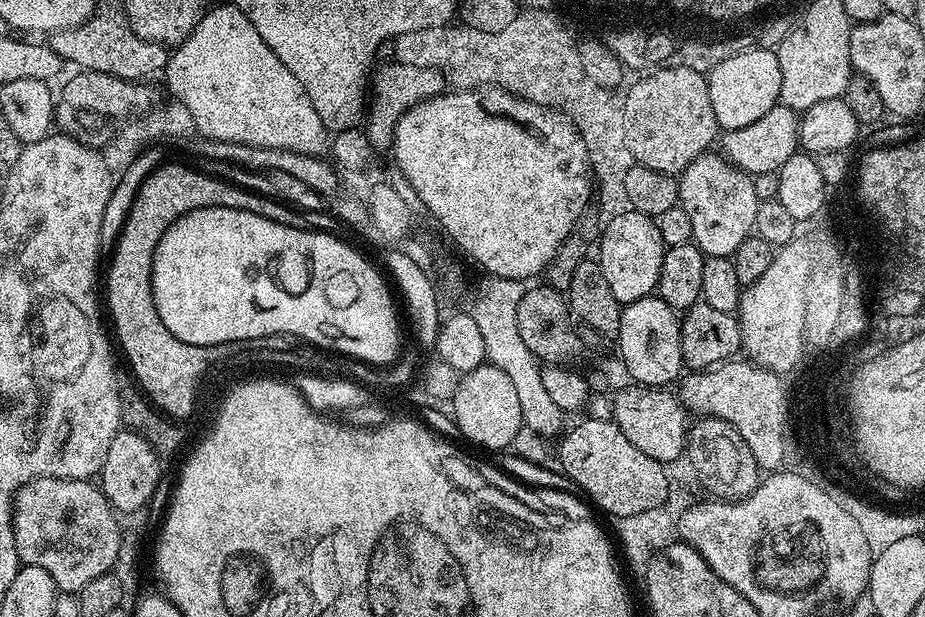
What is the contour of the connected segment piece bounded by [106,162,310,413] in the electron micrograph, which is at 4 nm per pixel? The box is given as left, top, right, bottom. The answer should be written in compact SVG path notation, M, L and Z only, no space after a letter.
M164 162L159 168L156 168L148 177L141 183L139 190L137 191L136 197L132 207L130 208L129 216L126 218L128 228L122 226L124 231L123 240L121 240L118 248L111 253L110 259L107 261L110 266L112 273L106 280L106 286L108 286L108 308L106 304L106 312L112 315L112 324L116 327L116 336L120 339L120 348L124 351L124 356L128 359L128 364L132 367L131 375L134 377L135 383L138 385L141 392L145 397L153 404L163 404L165 408L168 408L170 412L184 413L188 412L189 404L192 404L192 389L193 385L196 384L197 373L201 372L208 361L212 360L213 357L220 357L221 354L225 353L225 349L221 349L217 345L212 345L207 348L206 346L196 346L192 344L185 344L178 338L174 338L174 334L170 334L170 330L166 330L166 326L162 326L162 318L158 318L158 310L154 304L154 298L152 297L152 254L154 249L158 246L158 242L162 238L162 234L170 227L179 216L185 216L187 212L192 210L198 210L199 208L209 208L210 206L222 206L223 208L237 208L238 210L250 210L250 214L262 214L262 218L270 218L270 222L282 222L282 226L294 226L295 228L306 228L309 227L310 221L303 216L300 212L295 212L292 208L287 208L284 204L279 204L276 200L271 200L268 196L259 196L256 192L247 192L244 188L239 188L236 184L227 184L224 180L215 180L212 176L203 176L196 168L187 168L184 164L170 164L170 162Z

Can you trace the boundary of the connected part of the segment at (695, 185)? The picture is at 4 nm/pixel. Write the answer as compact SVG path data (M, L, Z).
M709 150L703 156L694 158L690 166L686 166L679 173L678 183L680 185L680 207L686 210L690 218L690 230L692 231L692 243L704 253L705 257L727 256L731 258L738 250L738 246L747 236L753 235L755 229L755 215L758 214L761 200L754 190L753 177L747 172L741 172L733 168L723 155Z

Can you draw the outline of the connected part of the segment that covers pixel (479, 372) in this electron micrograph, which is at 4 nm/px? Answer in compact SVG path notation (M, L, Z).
M485 362L472 372L463 373L450 407L461 434L480 448L504 448L514 443L516 435L522 432L522 406L518 406L518 394L507 374L493 364Z

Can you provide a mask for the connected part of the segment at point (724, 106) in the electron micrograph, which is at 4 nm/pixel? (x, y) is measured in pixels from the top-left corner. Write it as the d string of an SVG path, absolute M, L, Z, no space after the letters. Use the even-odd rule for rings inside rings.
M744 52L744 56L729 58L728 64L714 66L710 106L714 106L717 125L729 132L750 126L750 122L762 118L766 110L780 103L781 90L782 66L778 66L778 58L768 56L768 52Z

